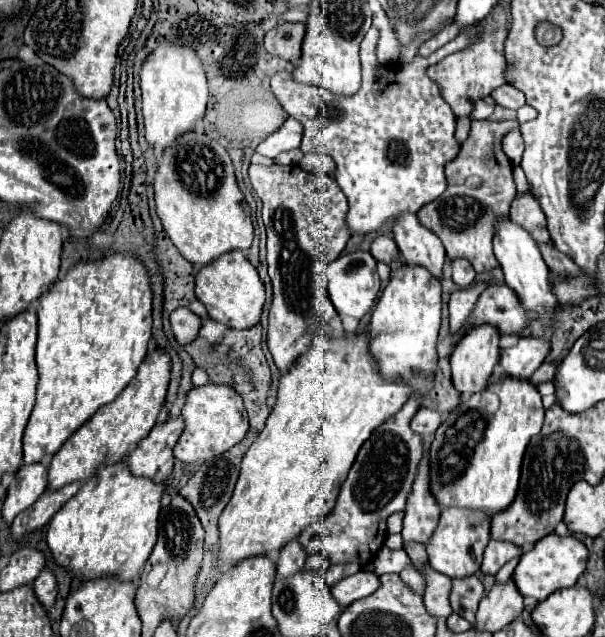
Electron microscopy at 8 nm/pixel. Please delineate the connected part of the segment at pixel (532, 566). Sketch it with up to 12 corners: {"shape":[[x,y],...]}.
{"shape":[[549,534],[521,556],[513,582],[541,602],[575,586],[587,548]]}

